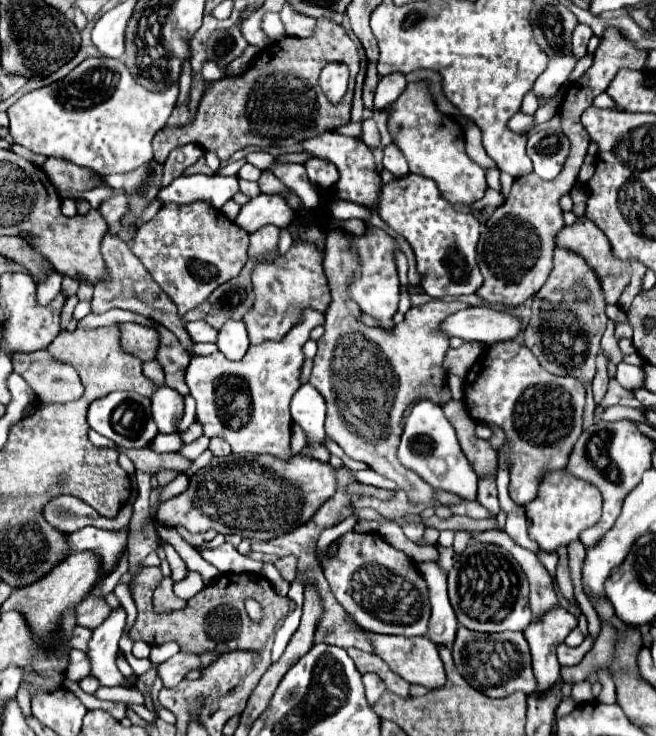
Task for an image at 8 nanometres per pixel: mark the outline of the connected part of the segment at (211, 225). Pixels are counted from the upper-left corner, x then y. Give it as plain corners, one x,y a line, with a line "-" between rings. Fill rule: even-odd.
164,204
132,240
134,256
146,266
162,292
176,304
182,318
188,310
202,304
220,284
236,278
248,260
248,232
240,230
226,216
204,204

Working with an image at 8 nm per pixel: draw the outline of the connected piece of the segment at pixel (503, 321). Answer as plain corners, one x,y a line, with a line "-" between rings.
488,306
466,308
444,320
442,330
448,336
476,340
482,344
514,340
522,330
522,320
512,312
492,310

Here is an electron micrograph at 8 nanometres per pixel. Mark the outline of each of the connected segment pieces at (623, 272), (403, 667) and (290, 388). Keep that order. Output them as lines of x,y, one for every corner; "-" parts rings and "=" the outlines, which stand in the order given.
578,218
578,222
574,226
566,226
566,230
560,230
558,234
558,240
556,240
558,246
564,246
564,248
572,248
572,250
578,250
578,254
584,256
584,260
596,270
596,274
600,274
600,282
602,282
602,290
604,290
604,296
606,296
606,302
608,304
618,304
618,298
620,294
624,292
624,288
630,284
630,276
632,276
632,266
630,262
624,262
620,258
614,256
612,252
612,246
610,246
610,240
606,238
606,234
588,218
=
360,628
360,630
368,638
368,642
372,644
374,652
390,666
392,672
396,672
398,676
402,676
406,682
410,682
410,684
422,684
422,686
426,686
430,690
444,686
444,682
446,682
444,666
442,666
442,660
438,656
438,646
430,638
426,638
426,636
418,636
418,638
384,636
384,634
368,632
364,628
=
308,310
304,322
300,322
296,330
290,330
288,338
250,346
246,356
238,362
228,360
222,352
192,356
186,370
186,384
196,400
196,422
204,426
204,436
226,440
234,454
268,454
284,462
294,458
296,454
290,448
290,400
302,386
302,346
310,340
312,328
322,324
324,316
316,314
316,310

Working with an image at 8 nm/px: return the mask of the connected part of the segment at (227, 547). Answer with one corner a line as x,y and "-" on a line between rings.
224,542
218,548
204,548
202,558
208,560
210,564
214,564
220,572
260,572
262,562
258,564
256,560
246,558
244,554
240,554
230,542

